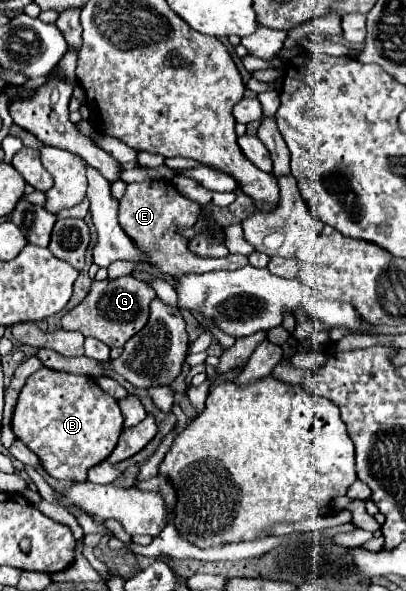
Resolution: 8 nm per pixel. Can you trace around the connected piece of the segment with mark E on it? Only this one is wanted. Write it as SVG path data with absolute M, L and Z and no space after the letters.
M143 181L129 183L119 207L119 225L123 231L145 251L145 261L159 267L163 273L175 277L181 273L205 273L215 269L241 269L249 261L245 255L229 255L223 259L205 259L197 257L187 249L187 241L177 233L177 229L191 227L201 215L201 205L187 199L177 191L171 181Z

